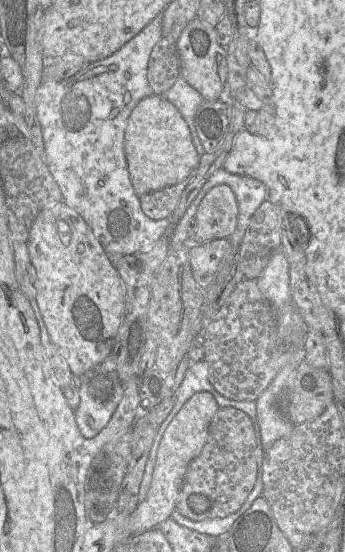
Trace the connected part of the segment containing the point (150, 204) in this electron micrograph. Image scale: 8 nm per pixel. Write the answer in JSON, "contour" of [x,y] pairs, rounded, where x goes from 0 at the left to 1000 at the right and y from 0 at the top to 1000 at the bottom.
{"contour":[[[559,308],[533,326],[507,335],[406,355],[403,364],[414,386],[443,399],[490,395],[510,377],[530,346],[565,317],[568,308]]]}

